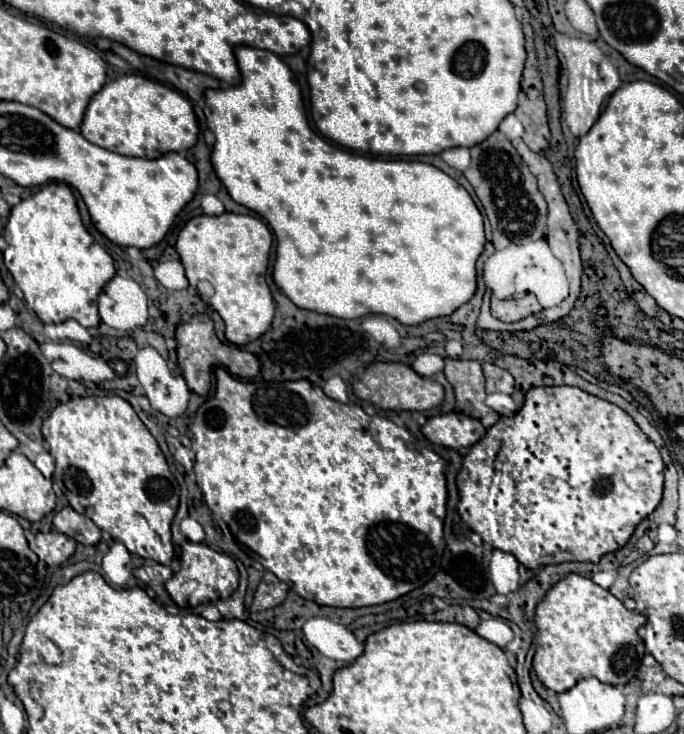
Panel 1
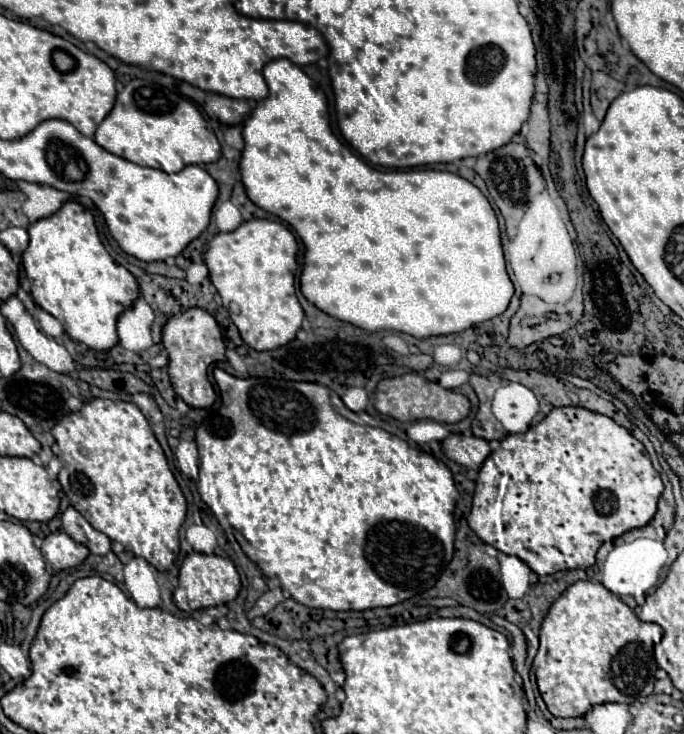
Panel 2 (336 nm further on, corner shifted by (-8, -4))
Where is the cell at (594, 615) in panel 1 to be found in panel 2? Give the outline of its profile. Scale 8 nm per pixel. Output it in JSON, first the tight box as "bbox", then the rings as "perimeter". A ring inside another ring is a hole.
{"bbox":[535,581,663,717],"perimeter":[[[575,581],[573,585],[569,585],[561,597],[551,605],[547,617],[543,619],[541,625],[541,633],[539,633],[539,651],[535,657],[535,675],[537,675],[537,685],[541,691],[541,697],[547,705],[547,709],[555,715],[555,717],[581,717],[587,709],[591,709],[597,703],[633,703],[639,701],[643,697],[647,697],[655,685],[655,671],[657,671],[657,663],[653,657],[653,645],[655,639],[661,639],[663,629],[657,623],[645,623],[641,619],[637,619],[637,615],[631,611],[631,607],[627,607],[617,595],[613,595],[611,591],[607,591],[599,581]]]}

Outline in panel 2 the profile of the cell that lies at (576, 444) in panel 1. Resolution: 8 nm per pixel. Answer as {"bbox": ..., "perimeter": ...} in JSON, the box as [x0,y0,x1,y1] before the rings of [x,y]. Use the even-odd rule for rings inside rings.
{"bbox":[467,407,663,575],"perimeter":[[[555,407],[549,411],[549,415],[541,423],[529,427],[525,433],[507,435],[499,443],[499,449],[495,449],[483,461],[483,465],[479,469],[479,477],[477,477],[475,495],[473,495],[473,507],[471,507],[467,521],[469,521],[469,527],[479,535],[481,541],[493,545],[495,549],[499,549],[507,555],[515,555],[515,557],[523,559],[537,575],[551,575],[551,573],[565,571],[565,569],[593,567],[595,565],[595,553],[605,541],[613,541],[631,529],[645,527],[655,517],[661,493],[663,493],[663,481],[661,481],[661,475],[657,473],[657,469],[653,467],[649,453],[645,453],[643,443],[639,439],[635,439],[625,427],[621,427],[619,423],[615,423],[615,419],[611,419],[607,415],[589,411],[585,407]]]}

